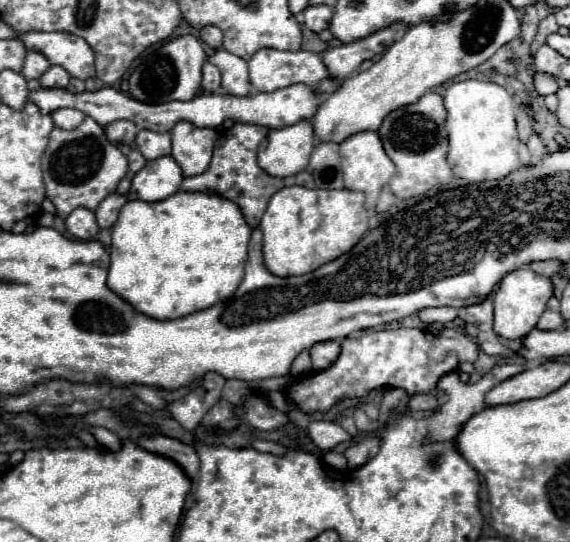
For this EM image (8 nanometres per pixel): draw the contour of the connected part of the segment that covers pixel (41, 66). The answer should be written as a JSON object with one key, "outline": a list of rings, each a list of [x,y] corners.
{"outline":[[[29,50],[27,52],[27,58],[25,58],[25,66],[21,70],[21,74],[25,76],[25,80],[33,80],[33,78],[41,78],[41,74],[49,68],[51,64],[47,62],[47,58],[35,50]]]}

